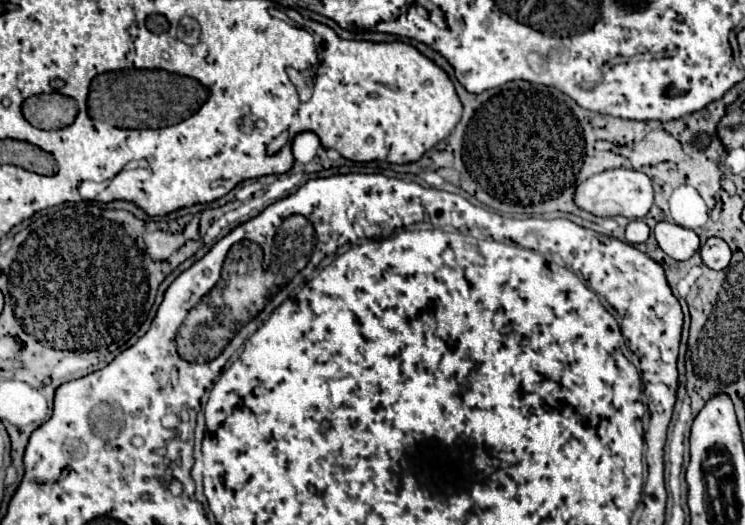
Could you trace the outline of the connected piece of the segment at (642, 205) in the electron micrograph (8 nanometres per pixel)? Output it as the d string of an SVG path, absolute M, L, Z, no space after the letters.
M615 168L615 170L605 170L585 180L577 188L575 202L583 210L595 216L625 216L625 218L635 220L635 218L643 218L653 206L653 188L651 188L651 180L643 172Z

